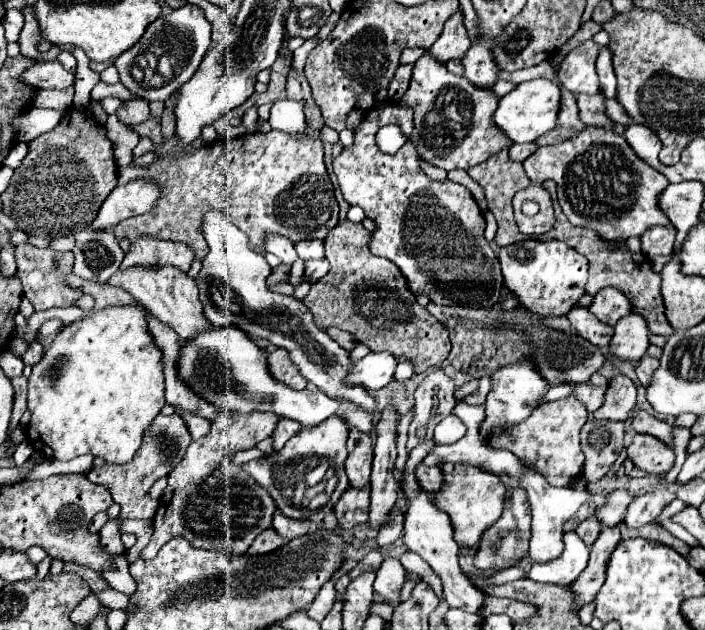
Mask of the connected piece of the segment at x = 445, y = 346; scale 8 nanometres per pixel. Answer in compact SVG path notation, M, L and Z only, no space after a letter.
M351 220L339 222L325 238L325 258L329 260L329 272L317 280L303 304L311 310L317 328L341 328L365 344L371 352L389 352L397 362L411 362L415 374L427 372L431 366L439 366L451 350L449 332L417 304L415 294L405 286L407 280L399 268L369 252L367 240L371 232L363 224Z

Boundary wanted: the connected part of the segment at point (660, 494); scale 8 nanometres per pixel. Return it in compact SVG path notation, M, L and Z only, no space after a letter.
M673 484L667 486L667 488L657 488L649 494L643 494L639 496L631 506L629 506L629 512L627 512L627 518L625 518L625 524L629 528L639 528L639 526L645 526L649 522L655 522L655 518L661 514L661 510L671 502L675 500L675 488Z

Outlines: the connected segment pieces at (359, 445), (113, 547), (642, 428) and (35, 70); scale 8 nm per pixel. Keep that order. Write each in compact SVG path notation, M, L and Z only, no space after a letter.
M359 430L349 432L347 440L349 458L345 462L349 484L353 488L365 488L369 484L369 472L373 462L373 440L369 434L363 434Z
M119 520L107 522L99 534L101 534L101 546L105 546L105 552L115 554L115 556L125 552L125 546L123 546L121 534L119 534Z
M639 410L633 418L633 430L637 434L649 434L649 436L655 436L657 440L661 440L663 444L667 444L669 448L673 448L673 430L667 422L663 420L657 420L653 416L649 416L647 412Z
M59 60L39 64L35 62L33 68L27 68L21 74L21 82L33 88L47 88L47 90L65 90L73 84L75 76L63 68Z

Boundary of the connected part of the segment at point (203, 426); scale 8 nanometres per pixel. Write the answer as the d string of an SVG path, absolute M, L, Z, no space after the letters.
M181 410L179 414L181 414L183 420L187 422L193 440L195 440L195 438L201 438L201 436L205 436L205 432L209 432L211 422L209 422L207 418L201 418L201 416L197 416L197 414L193 414L193 412L187 412L187 410Z

